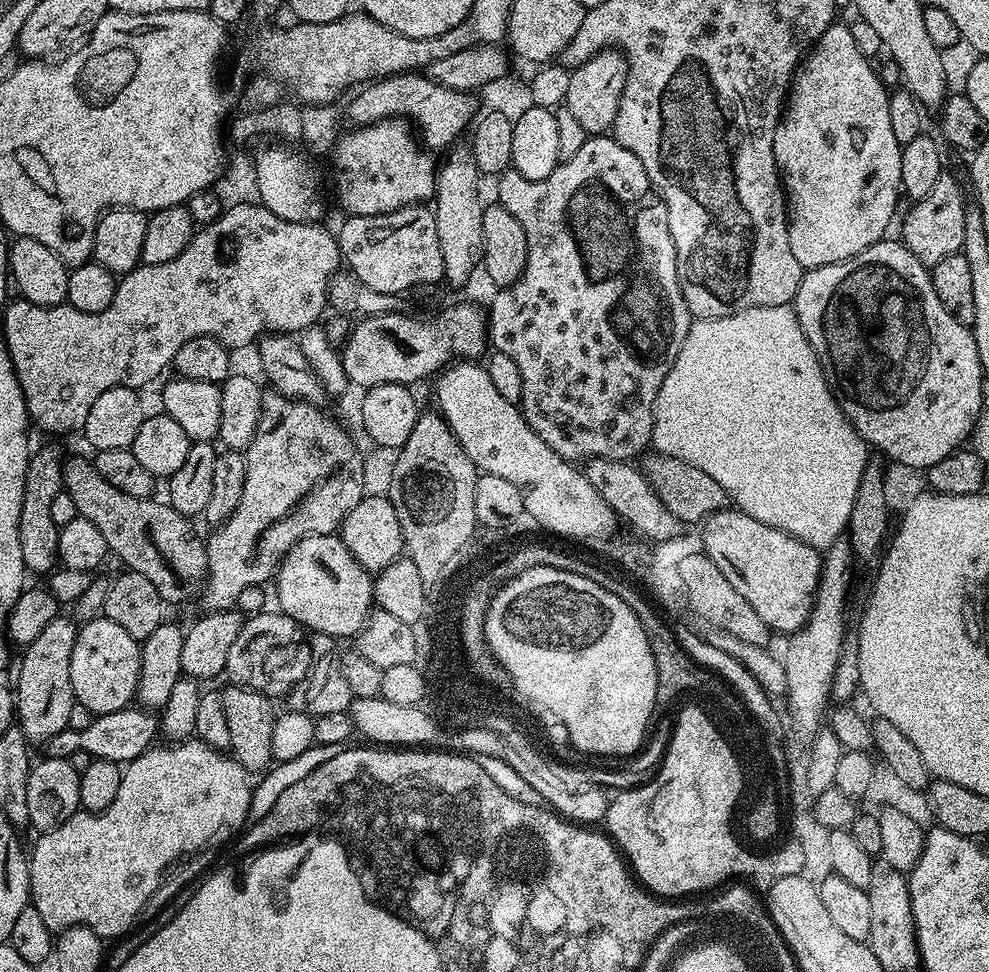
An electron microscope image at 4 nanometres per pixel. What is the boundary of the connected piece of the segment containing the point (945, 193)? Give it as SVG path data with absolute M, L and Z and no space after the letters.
M941 174L938 182L934 182L934 190L926 194L926 198L915 201L912 209L904 216L904 236L902 243L906 245L922 262L925 268L931 270L942 258L950 258L957 255L964 247L964 235L966 234L966 214L964 209L964 192L954 177Z

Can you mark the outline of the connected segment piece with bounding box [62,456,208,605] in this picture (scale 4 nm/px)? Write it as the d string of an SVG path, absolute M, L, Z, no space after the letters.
M72 456L63 461L64 488L74 498L76 515L94 522L102 538L106 538L106 546L113 557L124 563L123 567L130 572L142 574L142 578L150 578L154 582L154 590L169 605L180 604L191 596L199 597L206 588L206 577L208 574L208 550L205 541L200 540L198 533L192 529L193 521L187 516L178 514L172 505L163 499L157 498L134 498L134 494L126 494L118 490L118 486L110 486L102 474L98 474L95 463L84 456Z

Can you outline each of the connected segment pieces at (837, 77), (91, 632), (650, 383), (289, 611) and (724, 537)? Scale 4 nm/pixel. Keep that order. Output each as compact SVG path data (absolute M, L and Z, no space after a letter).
M833 22L823 34L818 37L810 51L800 61L796 74L792 78L788 89L786 103L780 114L780 121L774 130L774 162L780 169L782 187L786 193L788 205L788 237L790 238L790 250L794 258L806 270L826 266L827 264L843 264L851 256L857 256L862 250L869 248L871 244L885 239L888 227L892 224L892 215L896 212L896 199L901 199L902 189L900 179L902 178L902 158L900 149L902 145L894 138L893 127L890 126L889 89L886 87L881 73L872 69L873 61L858 50L854 42L854 34L847 23Z
M101 614L95 620L79 625L74 654L70 654L70 680L74 686L76 702L86 706L93 716L114 714L116 710L129 707L137 699L140 681L142 679L142 661L140 658L141 641L130 638L118 622L110 622L107 616Z
M596 134L585 142L582 146L582 150L578 150L578 154L574 154L574 158L570 158L569 160L557 164L554 171L546 178L542 178L541 180L531 180L522 174L518 174L514 170L509 170L501 172L498 179L495 181L495 184L495 199L503 208L510 210L510 214L514 214L514 218L518 218L518 222L522 225L522 230L526 230L526 246L528 247L528 253L526 254L526 270L520 275L520 280L518 282L514 282L509 288L503 289L502 296L504 296L504 300L497 302L496 317L493 315L490 320L491 347L497 352L506 354L506 358L511 358L511 360L518 366L518 371L522 374L522 398L518 405L520 411L524 413L526 422L532 427L534 434L538 434L538 438L542 438L542 442L546 442L546 446L550 446L550 450L557 452L563 460L569 462L587 462L589 460L631 461L633 458L636 458L632 456L638 455L637 457L639 457L641 453L645 451L643 448L645 447L647 449L652 442L652 408L656 405L656 395L662 386L662 382L666 378L666 374L670 374L670 366L674 366L674 358L678 358L678 350L682 350L682 342L686 342L686 334L690 330L690 326L694 319L691 310L688 309L686 302L682 298L680 279L678 278L678 270L676 269L674 238L670 238L668 211L659 196L656 195L656 189L652 187L650 178L646 174L646 166L642 166L638 154L626 150L626 146L622 146L611 135Z
M339 535L304 538L284 556L276 571L279 611L294 618L309 633L335 638L360 635L374 611L374 576L346 550Z
M728 507L703 521L702 551L722 570L726 582L754 606L758 618L773 633L797 632L808 621L812 599L820 581L821 553L810 544L766 526L735 507Z

